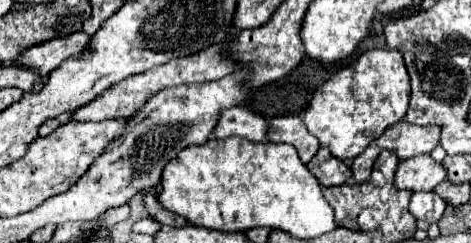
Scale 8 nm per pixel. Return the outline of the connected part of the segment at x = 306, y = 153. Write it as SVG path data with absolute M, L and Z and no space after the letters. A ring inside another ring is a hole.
M280 116L270 120L268 128L270 142L286 142L298 150L298 156L304 164L308 164L320 148L320 142L304 128L302 118L298 116Z

